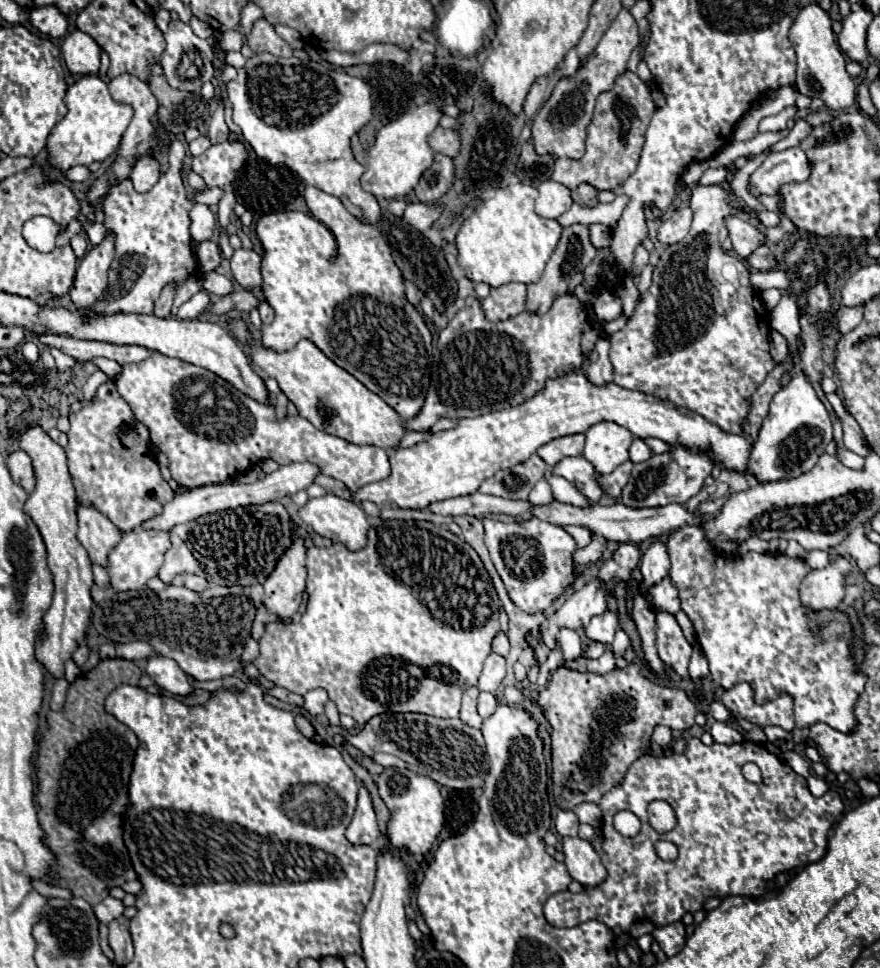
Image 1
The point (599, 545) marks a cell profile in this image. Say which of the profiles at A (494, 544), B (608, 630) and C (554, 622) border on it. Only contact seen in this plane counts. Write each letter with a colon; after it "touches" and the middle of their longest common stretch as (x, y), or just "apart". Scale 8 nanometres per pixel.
A: touches (572, 564)
B: apart
C: touches (599, 563)

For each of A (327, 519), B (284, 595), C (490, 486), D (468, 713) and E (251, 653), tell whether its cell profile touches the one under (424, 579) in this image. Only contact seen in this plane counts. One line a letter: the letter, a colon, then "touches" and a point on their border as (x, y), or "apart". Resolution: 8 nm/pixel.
A: touches (359, 549)
B: touches (306, 569)
C: apart
D: touches (462, 698)
E: touches (258, 652)

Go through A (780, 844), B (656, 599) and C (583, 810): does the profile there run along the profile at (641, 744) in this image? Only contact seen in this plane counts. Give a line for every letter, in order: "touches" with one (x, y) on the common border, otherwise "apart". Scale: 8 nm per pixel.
A: touches (624, 776)
B: apart
C: touches (584, 802)

